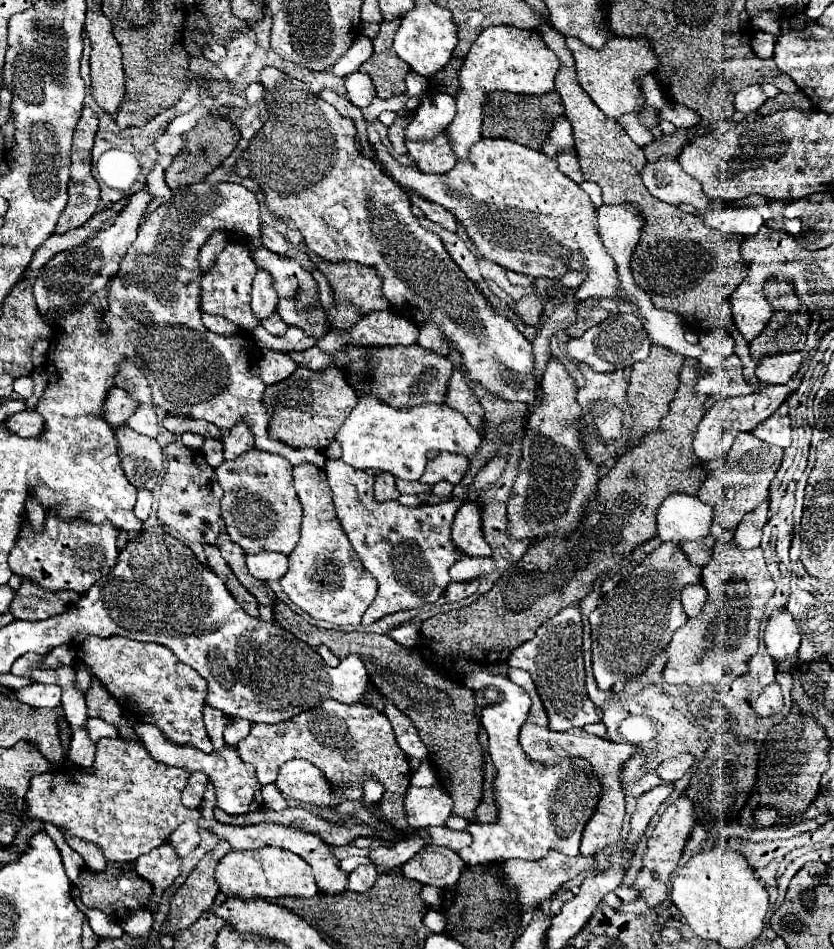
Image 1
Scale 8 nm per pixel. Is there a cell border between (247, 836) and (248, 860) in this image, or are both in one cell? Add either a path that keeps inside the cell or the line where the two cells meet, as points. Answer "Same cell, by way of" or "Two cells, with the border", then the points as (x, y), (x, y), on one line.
Two cells, with the border (233, 850), (256, 850), (262, 847), (274, 846), (291, 851), (310, 864), (319, 892)

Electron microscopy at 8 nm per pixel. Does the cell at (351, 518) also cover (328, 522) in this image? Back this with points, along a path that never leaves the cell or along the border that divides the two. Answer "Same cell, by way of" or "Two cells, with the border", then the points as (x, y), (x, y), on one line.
Two cells, with the border (328, 482), (340, 525), (344, 528), (344, 533), (346, 533), (350, 540), (350, 545), (352, 545), (359, 557)

